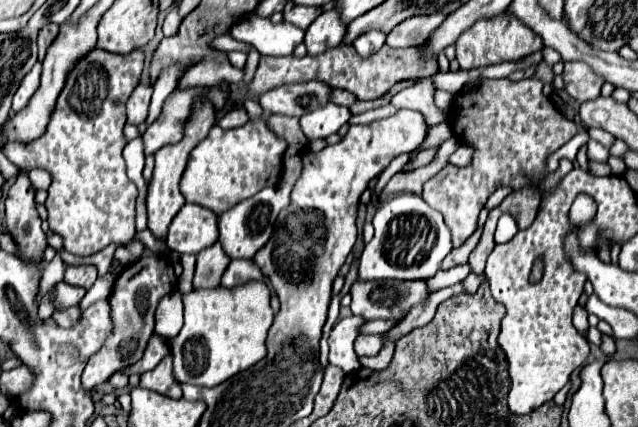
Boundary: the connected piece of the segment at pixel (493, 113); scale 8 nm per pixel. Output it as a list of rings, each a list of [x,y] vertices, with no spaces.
[[[507,78],[488,79],[479,90],[473,92],[465,92],[461,96],[457,96],[457,104],[455,104],[455,120],[453,120],[453,128],[455,134],[467,142],[475,146],[475,154],[469,166],[465,168],[443,168],[439,174],[435,174],[433,178],[429,178],[423,186],[423,194],[421,198],[433,206],[435,210],[439,210],[445,218],[445,224],[451,230],[453,236],[453,246],[461,246],[473,232],[475,232],[475,222],[479,218],[479,212],[483,208],[483,204],[487,202],[487,198],[501,186],[511,186],[513,192],[521,190],[521,188],[529,188],[529,186],[537,186],[539,180],[545,174],[547,168],[547,158],[559,150],[565,142],[569,142],[575,134],[579,132],[587,132],[587,128],[583,124],[577,124],[575,120],[567,120],[557,108],[553,108],[553,102],[549,98],[543,96],[541,92],[543,82],[535,80],[535,78],[519,80],[513,82]]]

